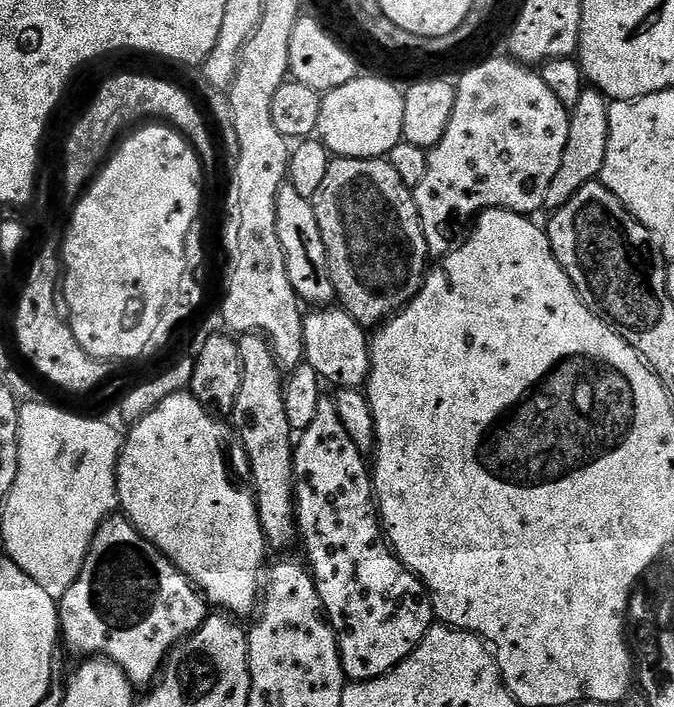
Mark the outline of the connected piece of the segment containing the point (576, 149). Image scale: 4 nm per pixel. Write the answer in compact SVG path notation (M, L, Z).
M588 86L583 89L578 104L568 117L570 134L566 134L566 151L562 153L562 166L558 166L554 182L550 182L550 190L546 190L545 209L560 208L567 200L574 198L582 186L593 183L599 177L602 162L606 162L606 142L610 138L609 103L608 97L602 95L597 88Z

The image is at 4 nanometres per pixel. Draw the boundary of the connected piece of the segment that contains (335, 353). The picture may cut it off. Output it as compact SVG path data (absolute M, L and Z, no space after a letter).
M324 306L311 312L304 319L305 363L319 374L321 381L330 382L334 388L361 389L367 383L371 368L371 345L367 331L339 306Z

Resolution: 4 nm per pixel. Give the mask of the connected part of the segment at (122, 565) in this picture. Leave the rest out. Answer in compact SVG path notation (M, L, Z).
M113 514L100 523L90 542L82 570L78 578L74 578L74 586L70 586L58 601L58 607L63 647L65 644L79 658L114 661L133 686L151 685L161 675L168 653L180 641L197 632L210 615L210 605L196 585L187 580L175 564L163 556L123 514Z

